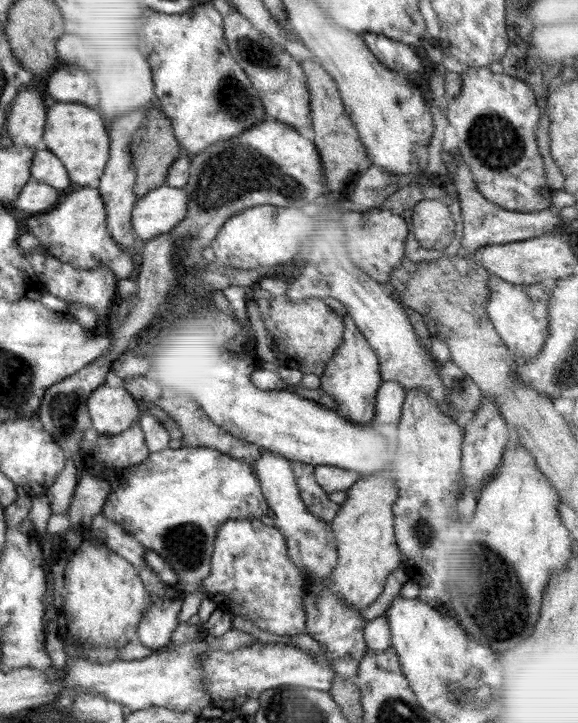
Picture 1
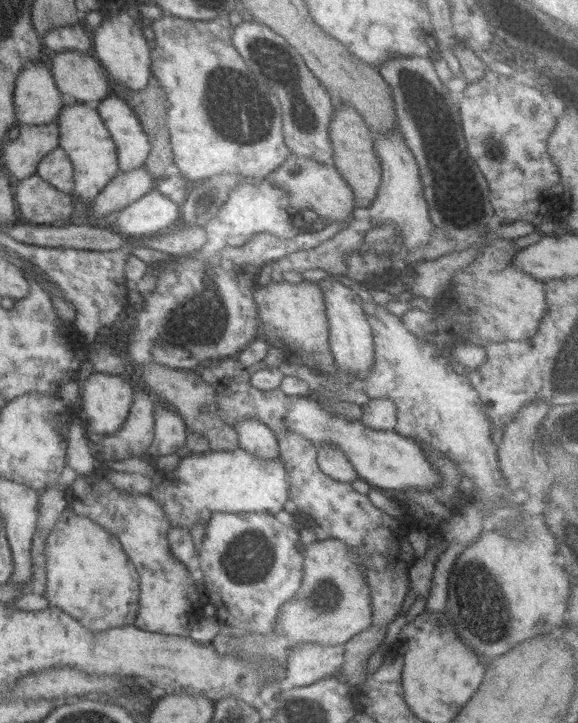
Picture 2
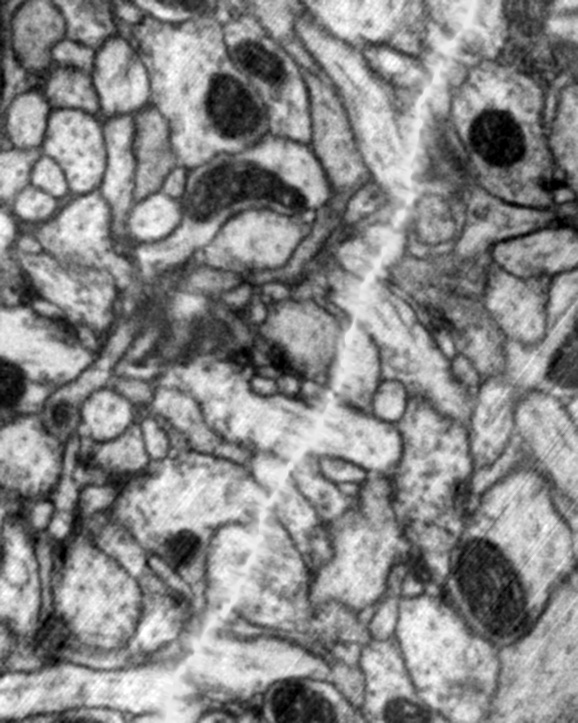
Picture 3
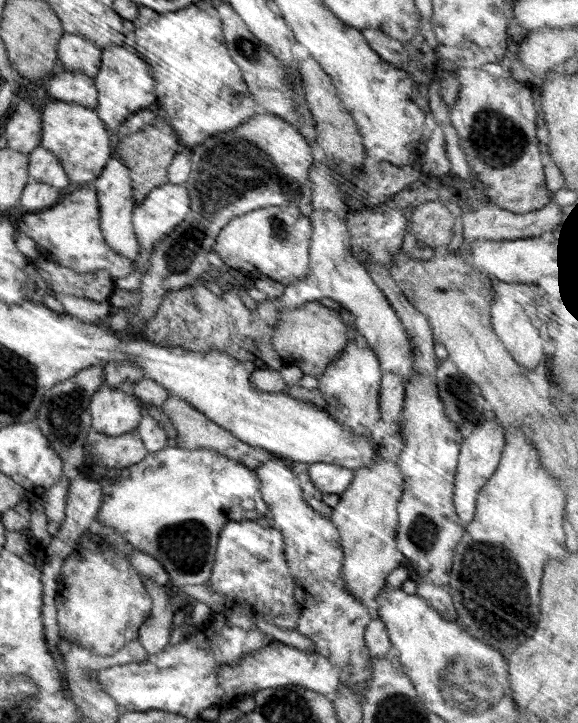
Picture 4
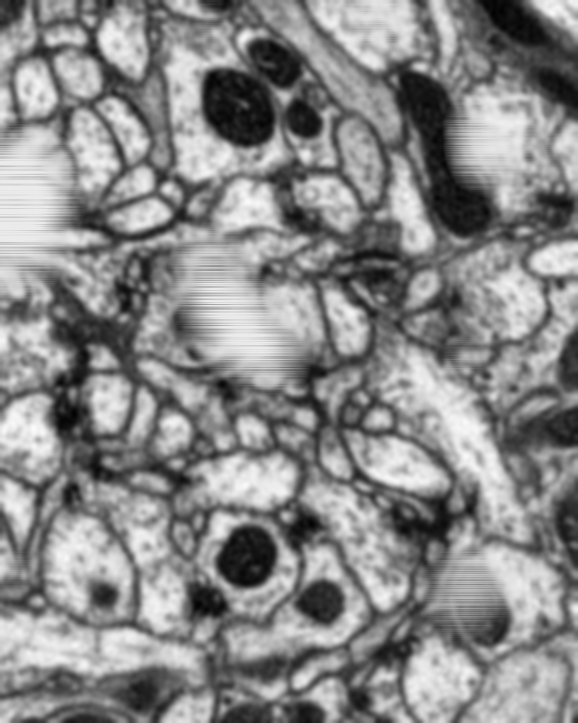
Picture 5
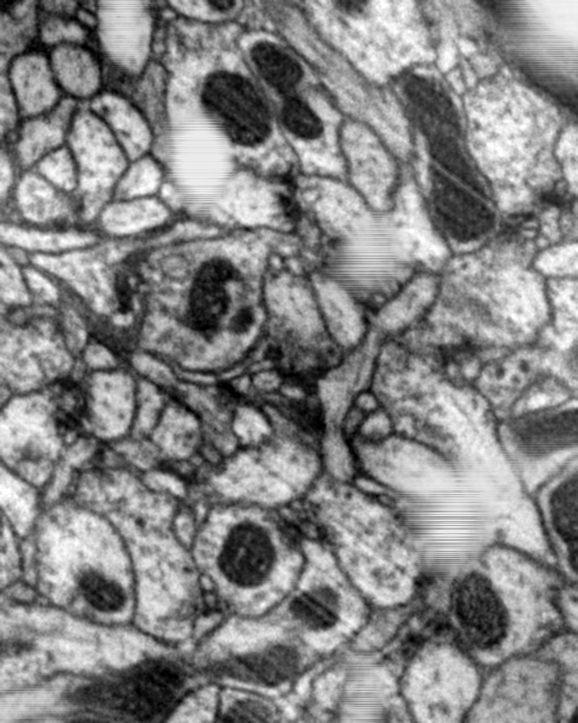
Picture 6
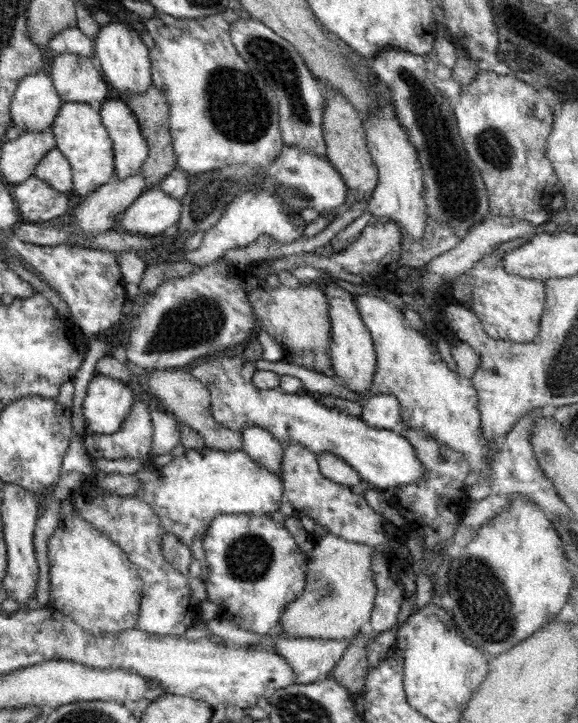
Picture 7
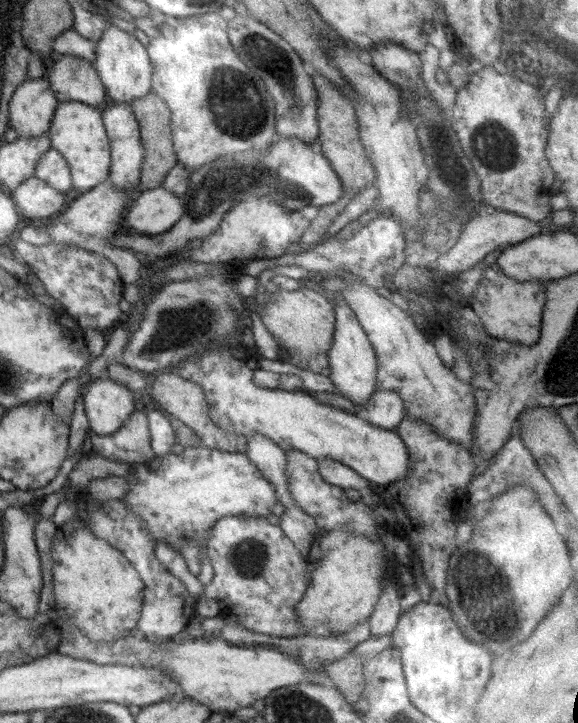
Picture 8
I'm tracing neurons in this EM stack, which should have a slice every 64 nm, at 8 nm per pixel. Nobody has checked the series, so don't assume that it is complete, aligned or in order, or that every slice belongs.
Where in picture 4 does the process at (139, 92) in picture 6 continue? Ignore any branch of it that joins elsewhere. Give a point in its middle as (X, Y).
(148, 154)

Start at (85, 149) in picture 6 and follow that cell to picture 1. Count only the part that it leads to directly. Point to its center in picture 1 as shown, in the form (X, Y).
(78, 135)

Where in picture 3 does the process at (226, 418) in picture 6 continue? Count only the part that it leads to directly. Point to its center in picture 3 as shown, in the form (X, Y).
(183, 413)

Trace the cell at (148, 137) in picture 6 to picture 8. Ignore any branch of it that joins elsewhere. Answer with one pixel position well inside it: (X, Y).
(127, 152)

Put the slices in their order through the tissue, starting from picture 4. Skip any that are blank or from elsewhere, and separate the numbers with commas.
4, 1, 3, 8, 7, 2, 5, 6

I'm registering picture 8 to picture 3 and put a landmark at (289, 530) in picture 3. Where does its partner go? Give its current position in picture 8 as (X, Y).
(287, 537)

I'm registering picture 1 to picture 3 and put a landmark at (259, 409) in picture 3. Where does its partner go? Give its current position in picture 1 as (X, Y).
(262, 402)

